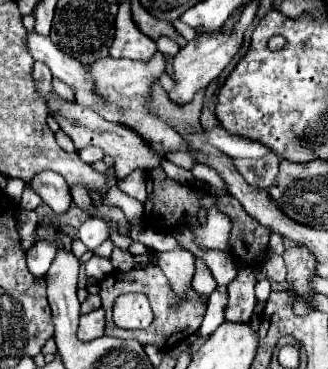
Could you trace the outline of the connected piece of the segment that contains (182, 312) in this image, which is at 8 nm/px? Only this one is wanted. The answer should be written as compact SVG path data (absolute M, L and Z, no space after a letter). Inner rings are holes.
M149 264L145 268L139 270L129 270L129 272L111 272L105 280L99 282L99 298L101 298L101 308L107 314L107 324L105 324L105 334L107 336L119 336L119 338L135 338L141 344L153 344L159 350L171 350L175 344L179 344L181 340L187 340L193 332L199 330L201 320L205 316L205 308L207 308L207 300L201 298L195 290L187 292L187 298L181 300L173 294L173 290L167 284L165 274L161 272L161 268L157 264ZM123 292L143 292L149 298L151 310L153 310L153 322L147 330L121 330L113 324L111 318L111 306L115 302L117 296L121 296Z

